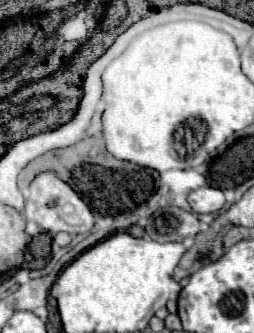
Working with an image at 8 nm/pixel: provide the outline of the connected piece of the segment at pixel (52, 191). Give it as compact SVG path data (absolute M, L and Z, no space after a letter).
M45 171L39 173L31 187L29 187L29 199L25 203L25 219L35 221L39 227L43 227L49 235L55 235L59 231L77 235L77 233L89 233L93 227L93 213L85 205L85 201L73 191L69 183L59 179L57 173Z

